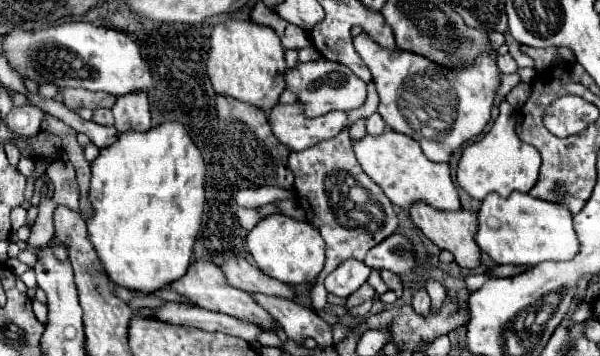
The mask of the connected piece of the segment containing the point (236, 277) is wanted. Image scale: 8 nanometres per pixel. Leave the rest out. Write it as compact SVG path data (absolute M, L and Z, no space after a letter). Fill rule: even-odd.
M232 256L228 258L222 266L224 278L228 280L228 284L246 290L246 292L262 292L262 294L272 294L272 296L282 296L282 298L292 298L294 292L278 282L268 278L264 272L260 272L256 266L252 266L246 258L242 256Z

